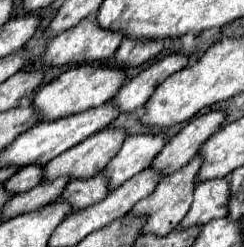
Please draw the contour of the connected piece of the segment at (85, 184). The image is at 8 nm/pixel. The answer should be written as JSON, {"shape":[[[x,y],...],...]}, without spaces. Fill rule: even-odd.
{"shape":[[[99,172],[93,178],[71,180],[59,200],[71,202],[73,210],[83,210],[85,206],[91,206],[91,204],[103,200],[107,196],[107,192],[109,192],[109,178],[105,178],[105,174]]]}

